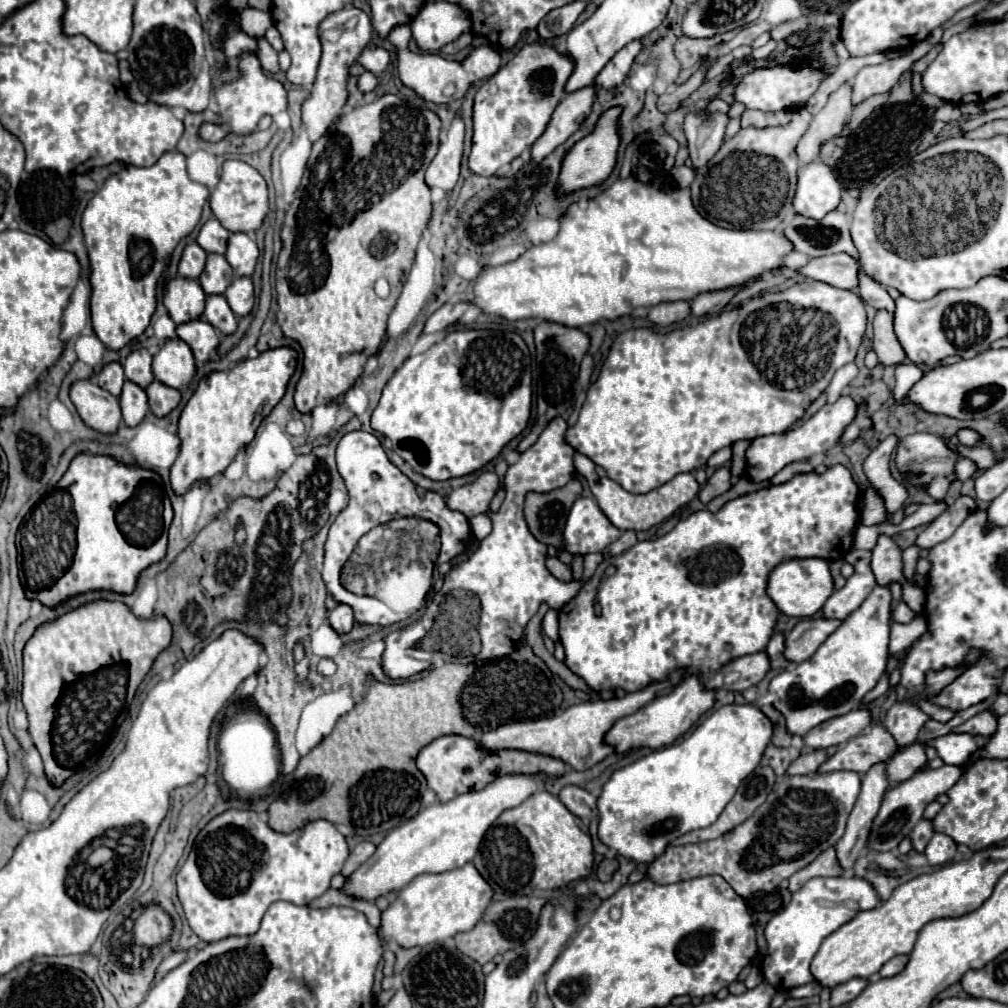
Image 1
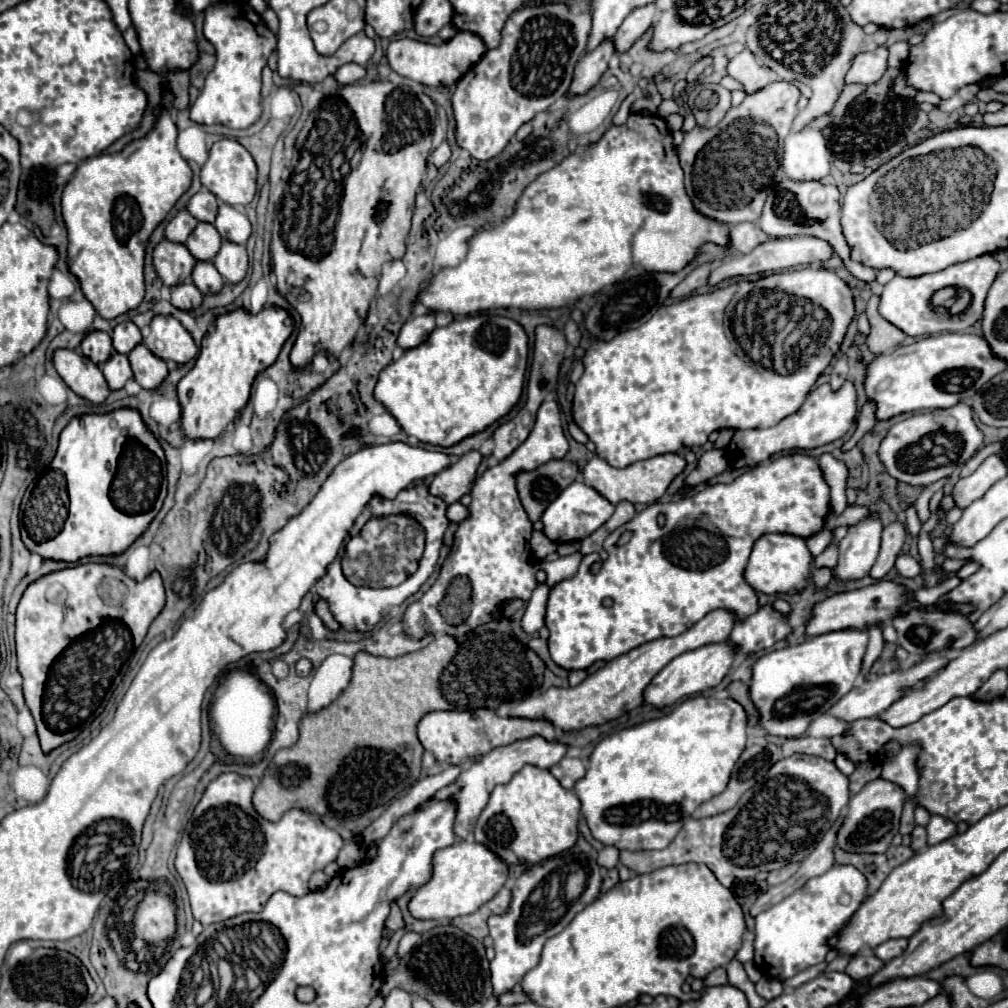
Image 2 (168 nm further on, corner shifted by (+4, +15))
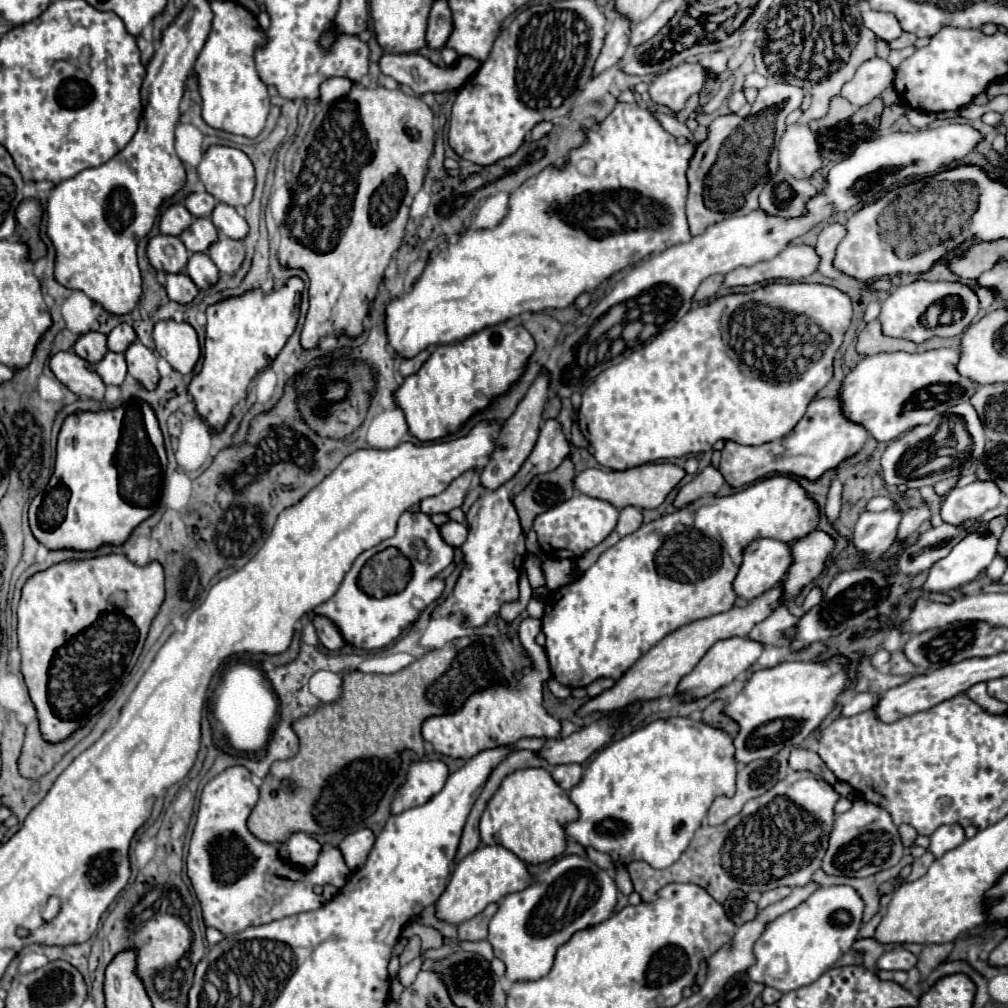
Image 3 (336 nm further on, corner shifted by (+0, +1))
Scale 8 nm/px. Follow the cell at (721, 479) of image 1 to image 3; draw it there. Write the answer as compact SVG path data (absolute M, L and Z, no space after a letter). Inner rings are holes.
M707 466L705 470L701 470L689 484L685 484L677 498L675 498L675 508L683 508L691 502L695 502L697 498L705 496L705 494L715 494L719 492L719 488L725 484L725 478L723 474L715 468L715 466Z

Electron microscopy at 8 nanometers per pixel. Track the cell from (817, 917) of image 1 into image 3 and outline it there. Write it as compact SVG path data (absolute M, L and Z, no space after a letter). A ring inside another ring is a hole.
M821 886L797 908L773 920L761 938L755 942L755 966L749 968L749 978L779 992L799 990L813 984L829 970L857 940L863 916L863 902L851 886Z

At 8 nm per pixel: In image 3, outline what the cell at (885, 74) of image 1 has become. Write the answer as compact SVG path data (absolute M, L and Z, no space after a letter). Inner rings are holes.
M871 58L867 62L863 62L859 66L859 70L855 72L853 80L849 80L843 90L841 96L847 98L853 106L865 106L869 104L873 98L881 96L883 90L893 86L893 78L895 78L895 70L887 60L881 58Z

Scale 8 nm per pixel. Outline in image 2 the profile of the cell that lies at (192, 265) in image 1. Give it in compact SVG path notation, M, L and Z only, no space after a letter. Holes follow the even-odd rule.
M179 210L165 226L165 236L167 240L177 240L177 242L185 242L189 232L193 232L197 220L187 212L187 210Z

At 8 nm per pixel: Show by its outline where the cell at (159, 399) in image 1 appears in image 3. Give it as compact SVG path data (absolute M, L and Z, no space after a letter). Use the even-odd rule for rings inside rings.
M135 342L125 352L129 374L147 390L155 390L159 384L159 372L157 372L157 356L153 350L143 346L141 342Z

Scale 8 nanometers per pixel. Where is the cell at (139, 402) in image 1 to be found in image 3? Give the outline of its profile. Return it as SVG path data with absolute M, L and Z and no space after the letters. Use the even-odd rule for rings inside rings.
M107 352L105 358L95 364L95 370L107 386L121 386L127 376L125 356L117 354L117 352Z

